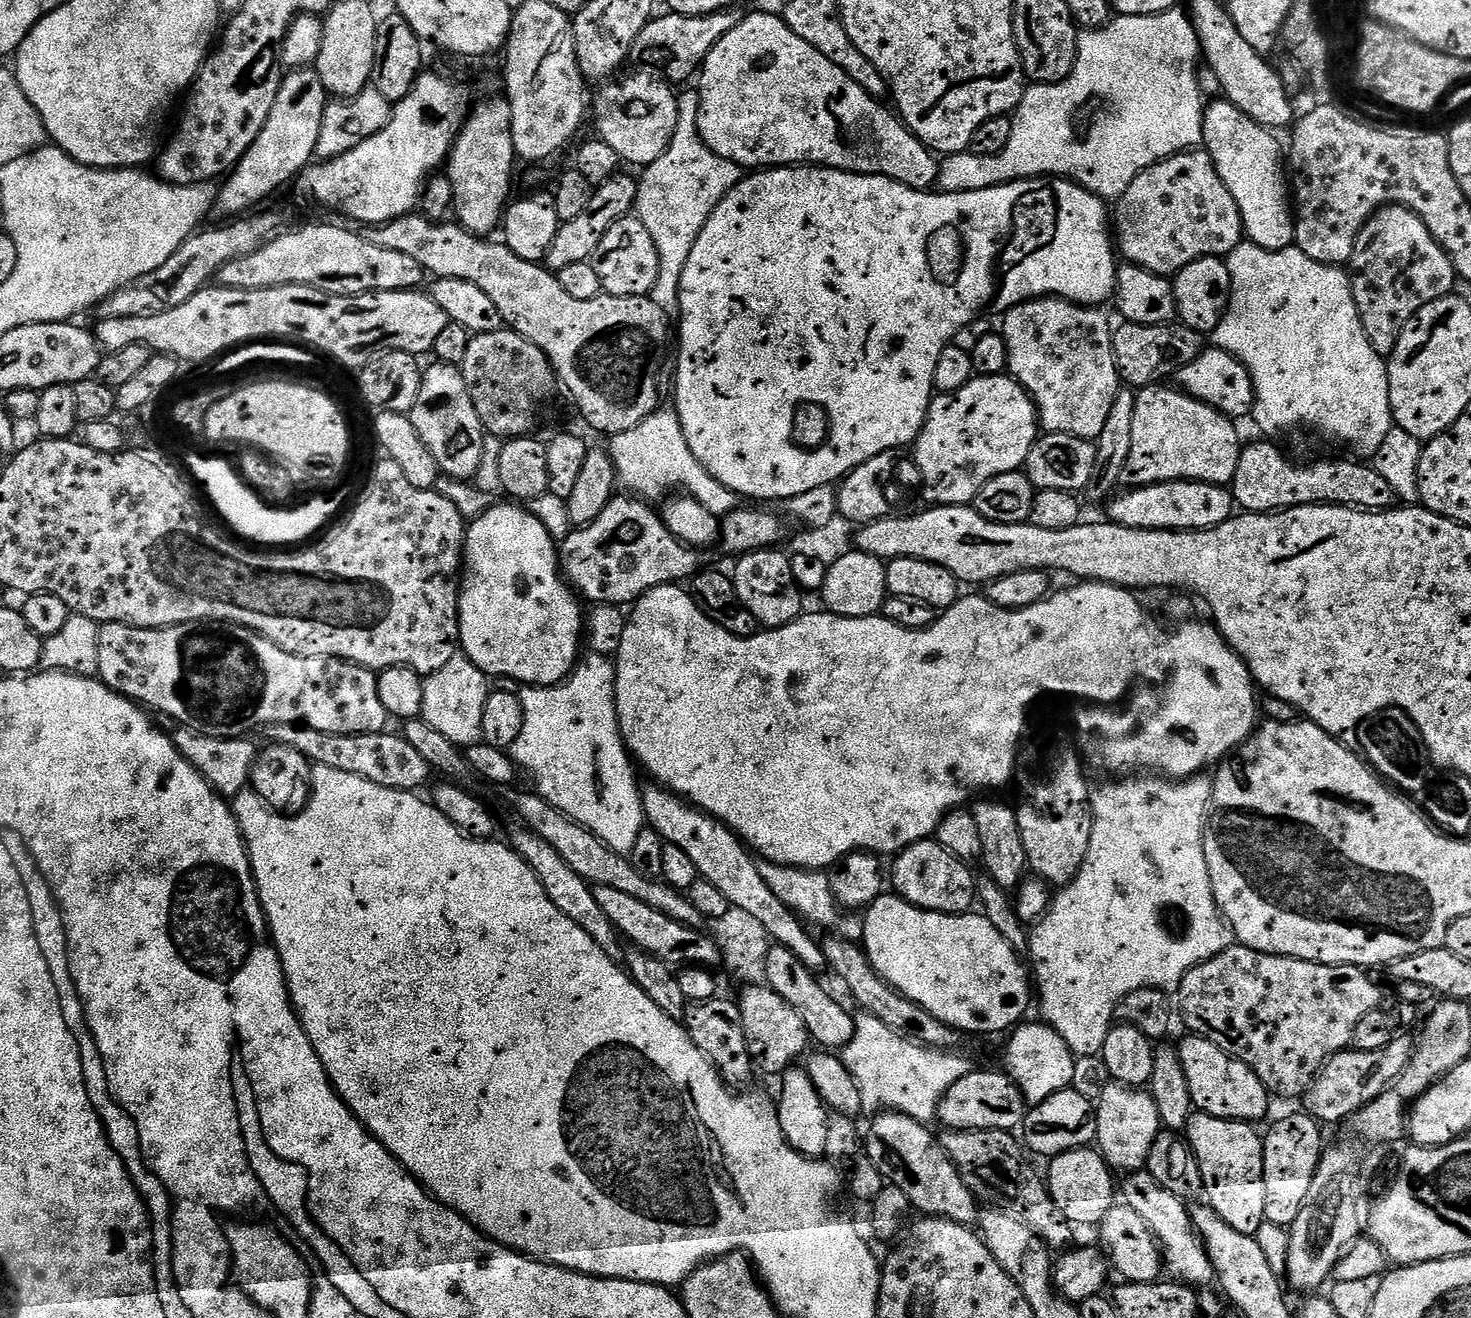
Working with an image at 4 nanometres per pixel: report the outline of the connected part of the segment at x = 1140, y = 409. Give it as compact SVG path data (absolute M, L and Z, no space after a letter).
M1163 383L1152 384L1148 388L1139 389L1136 392L1136 409L1134 410L1133 433L1130 438L1130 458L1128 459L1127 475L1132 475L1132 484L1143 486L1146 484L1165 484L1171 480L1206 480L1215 482L1225 486L1231 485L1234 474L1238 470L1238 462L1240 461L1240 449L1242 447L1242 439L1240 440L1240 432L1235 428L1233 417L1223 416L1216 408L1211 408L1206 402L1198 402L1192 396L1187 396L1181 392L1179 387L1164 388Z

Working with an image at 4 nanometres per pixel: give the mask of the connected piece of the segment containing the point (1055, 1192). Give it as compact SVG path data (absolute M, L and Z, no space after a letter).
M1085 1146L1064 1152L1061 1156L1051 1157L1049 1164L1052 1165L1049 1166L1048 1172L1046 1171L1048 1192L1060 1213L1064 1215L1065 1221L1073 1225L1098 1226L1106 1218L1118 1196L1117 1189L1112 1189L1113 1169L1108 1167L1104 1157L1099 1151Z

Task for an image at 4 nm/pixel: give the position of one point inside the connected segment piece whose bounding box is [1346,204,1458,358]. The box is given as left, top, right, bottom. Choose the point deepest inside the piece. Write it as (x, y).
(1397, 267)

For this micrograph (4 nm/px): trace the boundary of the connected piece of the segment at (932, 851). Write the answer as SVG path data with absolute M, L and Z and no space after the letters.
M935 839L919 840L916 844L905 848L895 857L892 872L890 868L890 884L895 895L910 902L915 908L925 908L927 912L947 912L964 914L976 900L976 880L965 861L954 858Z

